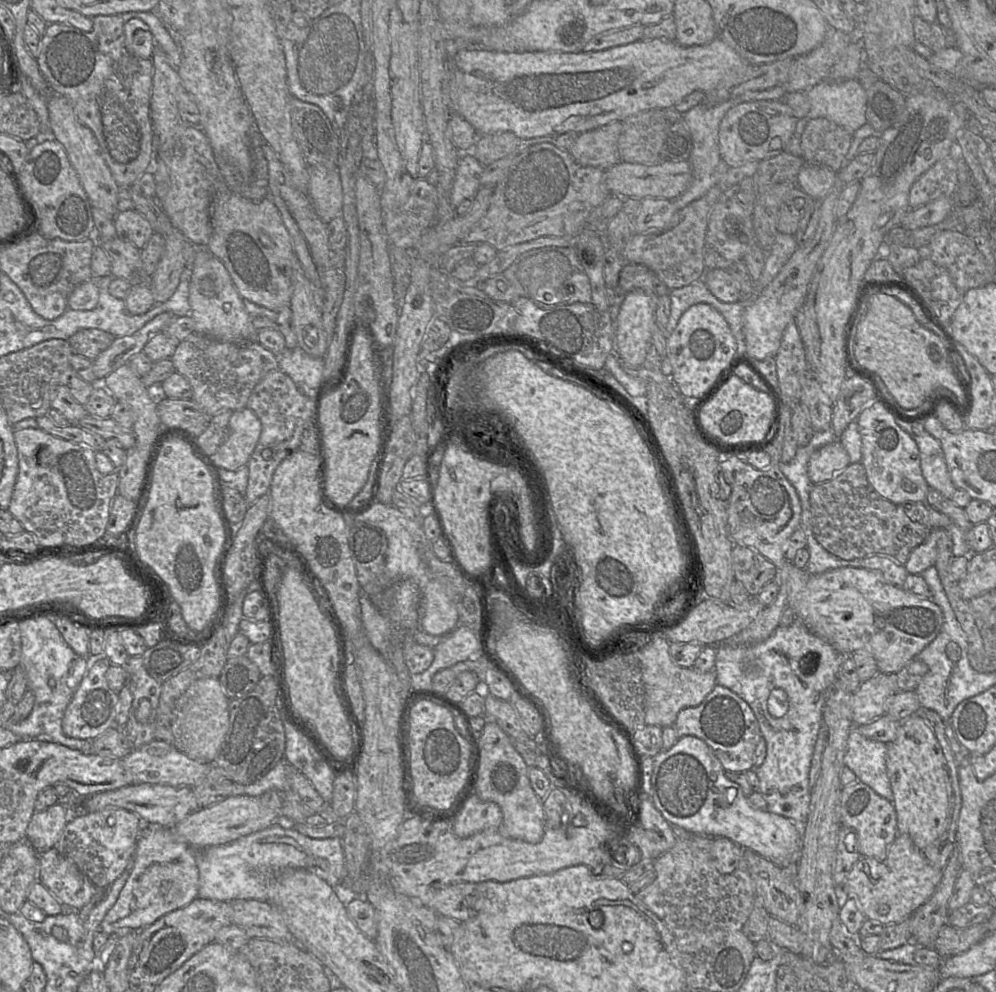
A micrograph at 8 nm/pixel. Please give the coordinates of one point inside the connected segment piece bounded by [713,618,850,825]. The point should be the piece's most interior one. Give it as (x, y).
(785, 679)

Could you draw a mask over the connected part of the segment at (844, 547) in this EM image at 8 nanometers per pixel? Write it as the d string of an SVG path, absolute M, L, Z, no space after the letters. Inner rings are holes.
M861 463L849 464L832 480L812 486L809 495L812 532L817 542L829 553L843 560L887 556L904 565L911 552L921 545L934 529L930 510L925 502L894 504L881 497L869 483Z

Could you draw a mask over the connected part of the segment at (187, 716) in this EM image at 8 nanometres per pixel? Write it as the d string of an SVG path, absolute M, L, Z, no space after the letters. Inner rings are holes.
M218 677L201 678L193 682L175 704L173 745L181 752L202 763L213 764L229 726L229 699Z

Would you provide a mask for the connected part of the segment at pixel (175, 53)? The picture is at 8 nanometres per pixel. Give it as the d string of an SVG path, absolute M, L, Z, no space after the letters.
M126 12L119 14L123 23L132 18L138 18L148 25L156 41L157 47L161 49L169 60L169 64L177 69L181 63L179 46L174 42L172 36L166 29L162 19L153 12Z

